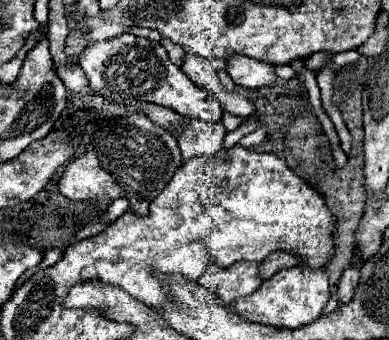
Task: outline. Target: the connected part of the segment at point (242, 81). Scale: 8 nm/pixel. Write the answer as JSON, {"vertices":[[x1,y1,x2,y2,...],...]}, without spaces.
{"vertices":[[231,54,225,60,225,64,227,64,225,70,233,78,233,82,237,86,243,86,249,90,257,90,257,88,273,84,277,80,273,66,265,64,261,60,253,60,253,58,247,58,241,54]]}

